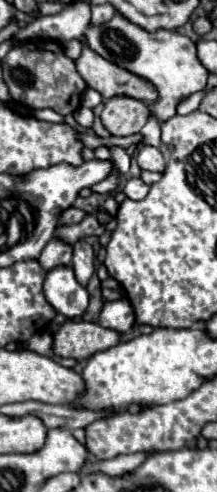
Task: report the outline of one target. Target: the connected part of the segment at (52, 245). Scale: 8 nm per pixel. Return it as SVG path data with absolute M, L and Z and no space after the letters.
M52 238L46 244L46 248L42 250L38 262L40 262L40 266L44 270L52 270L56 266L70 266L70 262L72 262L72 246L64 244L58 238Z

